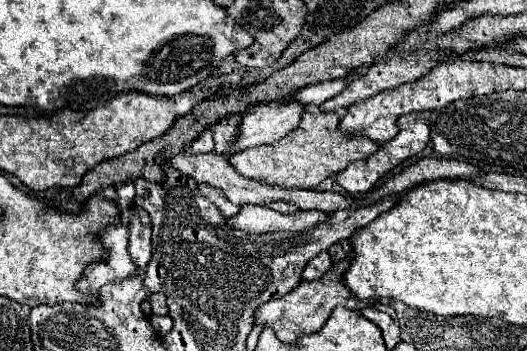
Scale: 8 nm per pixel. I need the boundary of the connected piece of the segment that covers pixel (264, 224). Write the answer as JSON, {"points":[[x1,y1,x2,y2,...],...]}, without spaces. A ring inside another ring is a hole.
{"points":[[243,205,235,217,227,219,231,229,243,233,271,233,271,231,303,231,311,229,315,223,327,219,327,213,319,211,297,211,295,215,281,215,269,207]]}

